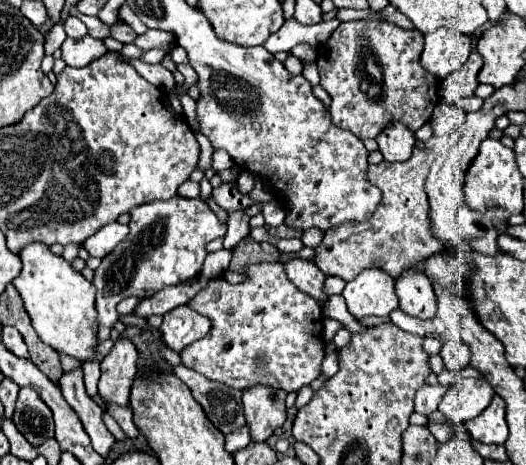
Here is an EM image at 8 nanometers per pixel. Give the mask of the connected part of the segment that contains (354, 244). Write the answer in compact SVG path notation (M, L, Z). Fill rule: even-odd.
M415 149L407 161L389 163L381 161L379 165L369 165L367 179L377 181L377 187L383 191L383 199L375 209L373 217L365 223L343 223L329 229L323 237L323 243L317 247L315 263L325 275L337 275L345 281L351 281L367 267L379 267L391 277L399 277L407 267L417 267L423 271L423 261L439 253L443 243L431 237L429 223L429 203L425 193L425 179L433 163L433 153L427 149Z

